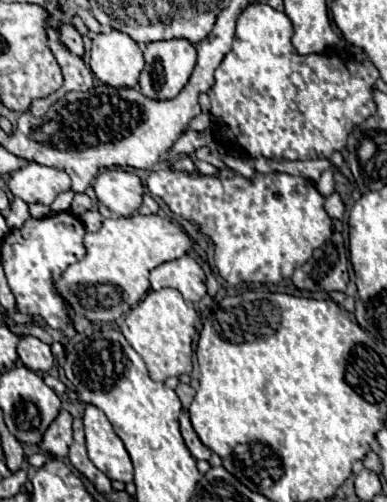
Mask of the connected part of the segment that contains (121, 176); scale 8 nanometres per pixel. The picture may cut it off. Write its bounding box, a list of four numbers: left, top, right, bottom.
[93,168,143,216]

